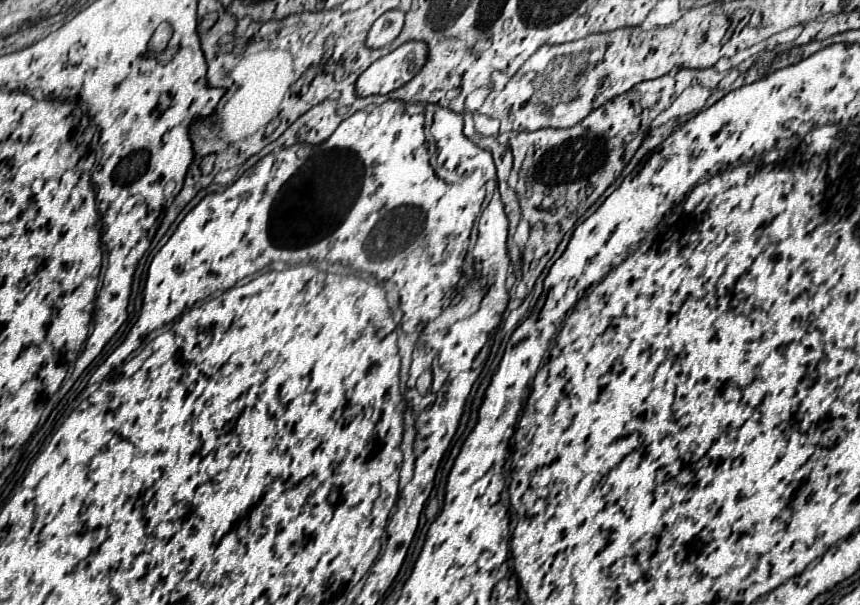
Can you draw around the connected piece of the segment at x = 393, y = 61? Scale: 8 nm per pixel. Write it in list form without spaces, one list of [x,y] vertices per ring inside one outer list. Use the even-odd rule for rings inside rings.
[[[407,41],[389,55],[377,59],[357,79],[355,91],[359,97],[391,93],[409,83],[427,63],[429,47],[425,41]]]

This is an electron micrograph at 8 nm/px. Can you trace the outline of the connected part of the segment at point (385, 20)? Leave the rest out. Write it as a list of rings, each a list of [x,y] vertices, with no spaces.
[[[393,9],[393,11],[383,13],[383,15],[373,23],[373,27],[371,27],[369,33],[367,33],[367,47],[377,49],[377,47],[383,47],[383,45],[387,45],[389,41],[393,41],[393,39],[401,33],[403,21],[405,21],[405,13],[399,11],[399,9]]]

